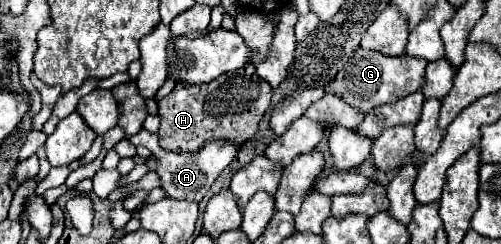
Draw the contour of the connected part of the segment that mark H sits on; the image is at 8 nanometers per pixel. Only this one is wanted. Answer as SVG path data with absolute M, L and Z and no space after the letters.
M246 64L236 74L222 74L212 82L188 84L178 82L174 92L158 102L160 112L160 146L170 152L194 152L202 148L206 138L234 138L242 144L256 134L258 122L270 106L272 86L256 74L252 64Z

